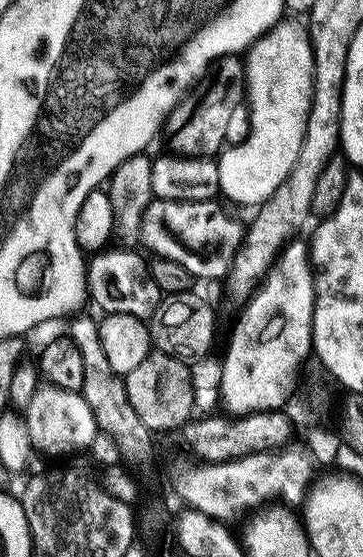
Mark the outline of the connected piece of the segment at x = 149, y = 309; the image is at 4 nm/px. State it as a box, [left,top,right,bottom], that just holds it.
[87,248,162,319]

